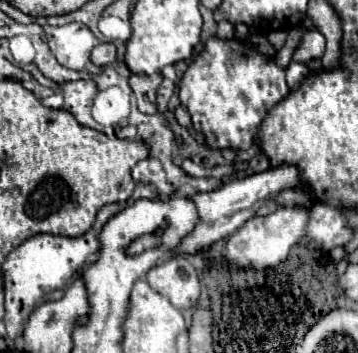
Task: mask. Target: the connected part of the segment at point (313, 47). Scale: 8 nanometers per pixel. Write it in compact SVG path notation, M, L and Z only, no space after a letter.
M307 30L301 38L301 44L293 52L293 60L307 64L309 60L319 60L325 52L325 36L317 30Z

